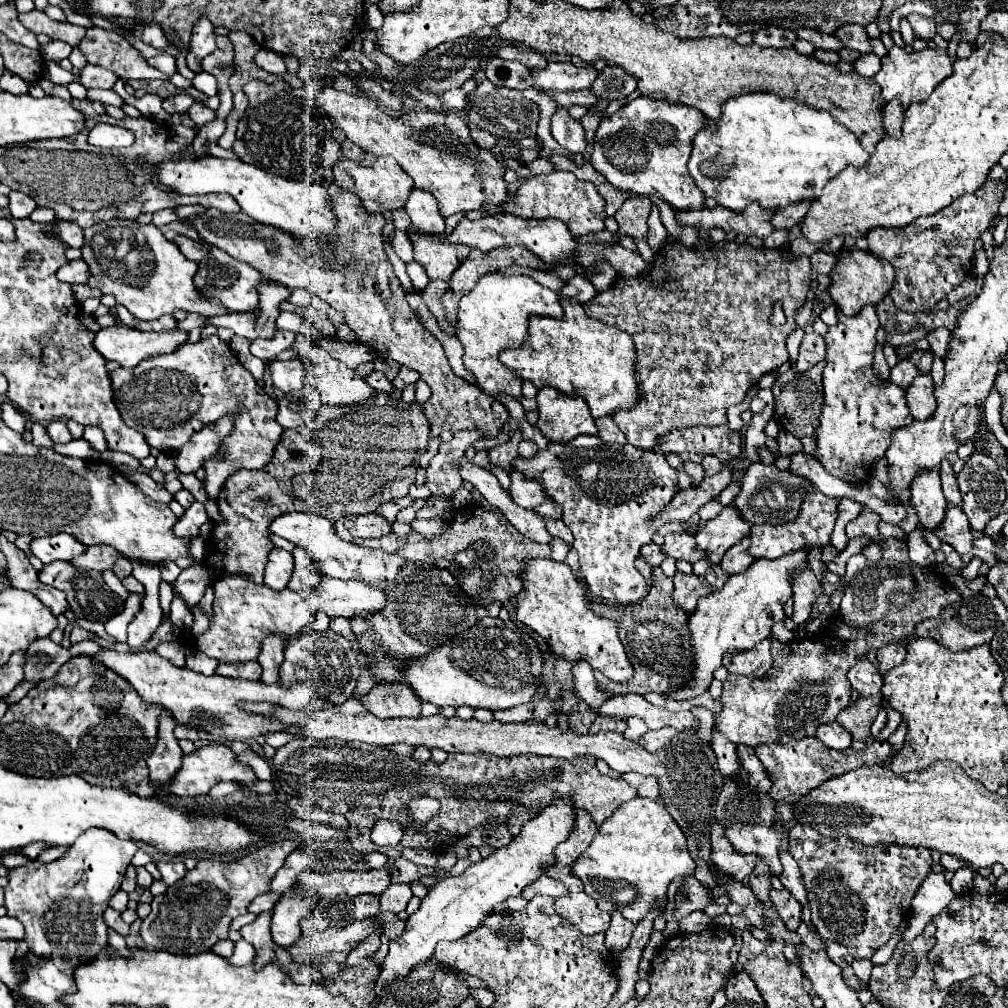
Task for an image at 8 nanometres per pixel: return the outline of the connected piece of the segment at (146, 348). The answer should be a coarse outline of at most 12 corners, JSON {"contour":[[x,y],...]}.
{"contour":[[115,325],[95,349],[121,367],[163,355],[187,341],[181,329],[147,333]]}

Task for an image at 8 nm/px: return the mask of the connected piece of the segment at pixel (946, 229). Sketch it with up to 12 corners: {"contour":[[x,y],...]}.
{"contour":[[987,181],[907,227],[875,227],[889,297],[923,313],[973,265],[1005,183]]}

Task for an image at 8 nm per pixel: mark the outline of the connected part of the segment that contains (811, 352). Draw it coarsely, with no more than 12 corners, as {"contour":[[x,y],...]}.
{"contour":[[817,333],[805,335],[795,375],[807,373],[825,359],[825,341]]}

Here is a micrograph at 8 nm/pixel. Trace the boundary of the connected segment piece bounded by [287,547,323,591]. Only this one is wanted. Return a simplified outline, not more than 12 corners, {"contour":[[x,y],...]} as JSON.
{"contour":[[295,547],[291,591],[317,587],[321,571],[309,555]]}

